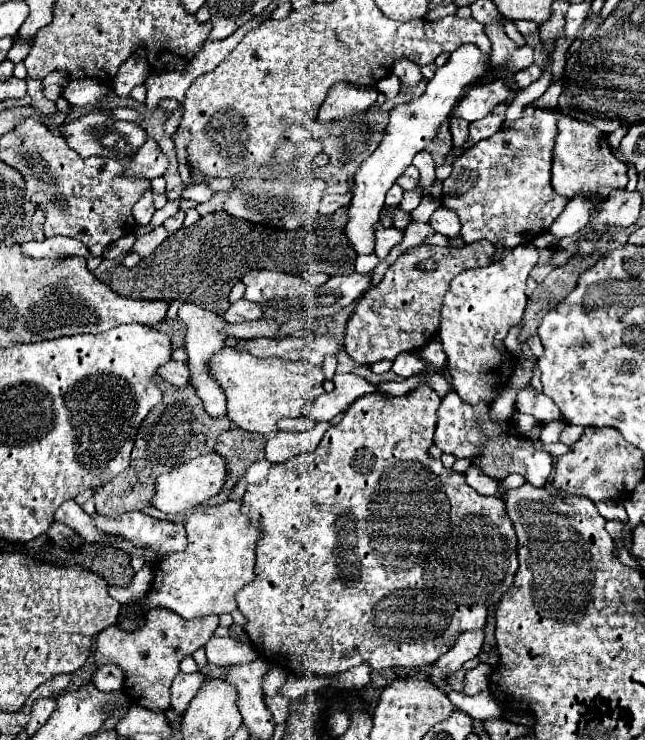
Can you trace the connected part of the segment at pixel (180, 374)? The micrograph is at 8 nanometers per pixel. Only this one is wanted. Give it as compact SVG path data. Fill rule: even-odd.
M171 360L169 364L165 364L165 366L159 370L159 376L179 388L179 386L183 386L183 384L189 382L191 372L189 372L189 368L187 368L185 362L173 362L173 360Z

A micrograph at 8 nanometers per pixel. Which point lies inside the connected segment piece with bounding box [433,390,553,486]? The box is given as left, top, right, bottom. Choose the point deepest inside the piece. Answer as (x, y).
(498, 449)

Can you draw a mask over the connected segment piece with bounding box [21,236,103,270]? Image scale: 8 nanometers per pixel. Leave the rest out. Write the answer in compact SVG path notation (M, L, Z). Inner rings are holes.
M53 236L43 242L23 242L21 252L35 258L35 260L57 260L57 258L69 258L69 256L81 256L87 260L87 268L95 270L103 258L91 258L89 250L83 246L83 242L67 236Z

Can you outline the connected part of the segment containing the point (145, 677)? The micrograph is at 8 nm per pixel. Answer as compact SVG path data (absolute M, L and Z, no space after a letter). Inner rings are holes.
M146 596L141 598L138 604L140 606L129 604L122 607L117 621L119 626L115 624L107 626L97 634L94 651L96 669L105 664L121 666L125 672L125 694L133 704L139 704L149 710L169 710L169 702L171 702L169 686L173 678L179 674L179 662L207 644L207 640L215 634L215 628L219 626L219 618L207 616L207 618L185 620L167 608L153 608L147 614L148 608L144 606ZM146 614L147 622L143 630L137 630L144 624L142 621ZM131 620L140 621L134 622L137 628L131 629ZM135 630L137 632L132 632Z

